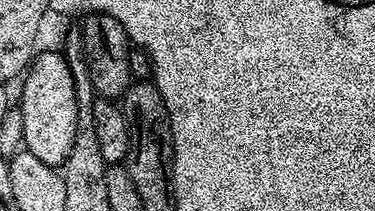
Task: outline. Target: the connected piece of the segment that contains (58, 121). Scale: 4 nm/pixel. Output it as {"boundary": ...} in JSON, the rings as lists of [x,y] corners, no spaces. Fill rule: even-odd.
{"boundary":[[[59,50],[44,51],[33,58],[23,76],[21,93],[23,146],[38,161],[59,168],[67,159],[75,143],[75,125],[78,120],[78,102],[75,100],[74,78],[70,67]]]}

